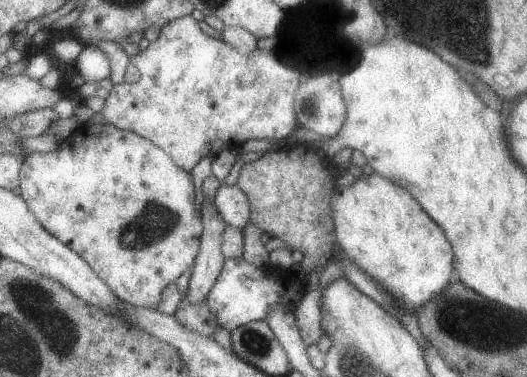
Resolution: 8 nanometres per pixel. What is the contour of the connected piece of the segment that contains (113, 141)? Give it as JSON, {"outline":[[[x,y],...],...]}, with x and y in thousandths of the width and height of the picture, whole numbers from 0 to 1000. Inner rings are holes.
{"outline":[[[209,324],[197,329],[159,329],[140,353],[121,369],[114,385],[118,395],[104,403],[65,403],[49,416],[44,443],[40,501],[42,517],[68,562],[78,589],[121,645],[139,655],[152,676],[163,682],[171,703],[192,729],[209,761],[230,788],[231,796],[283,817],[302,822],[302,809],[309,796],[311,769],[326,759],[332,745],[340,745],[355,719],[364,716],[374,700],[374,687],[381,671],[385,629],[389,621],[389,586],[385,554],[376,560],[372,528],[376,528],[376,501],[368,485],[368,469],[359,454],[345,448],[334,424],[309,390],[292,379],[287,369],[262,350],[233,345],[230,337]]]}

